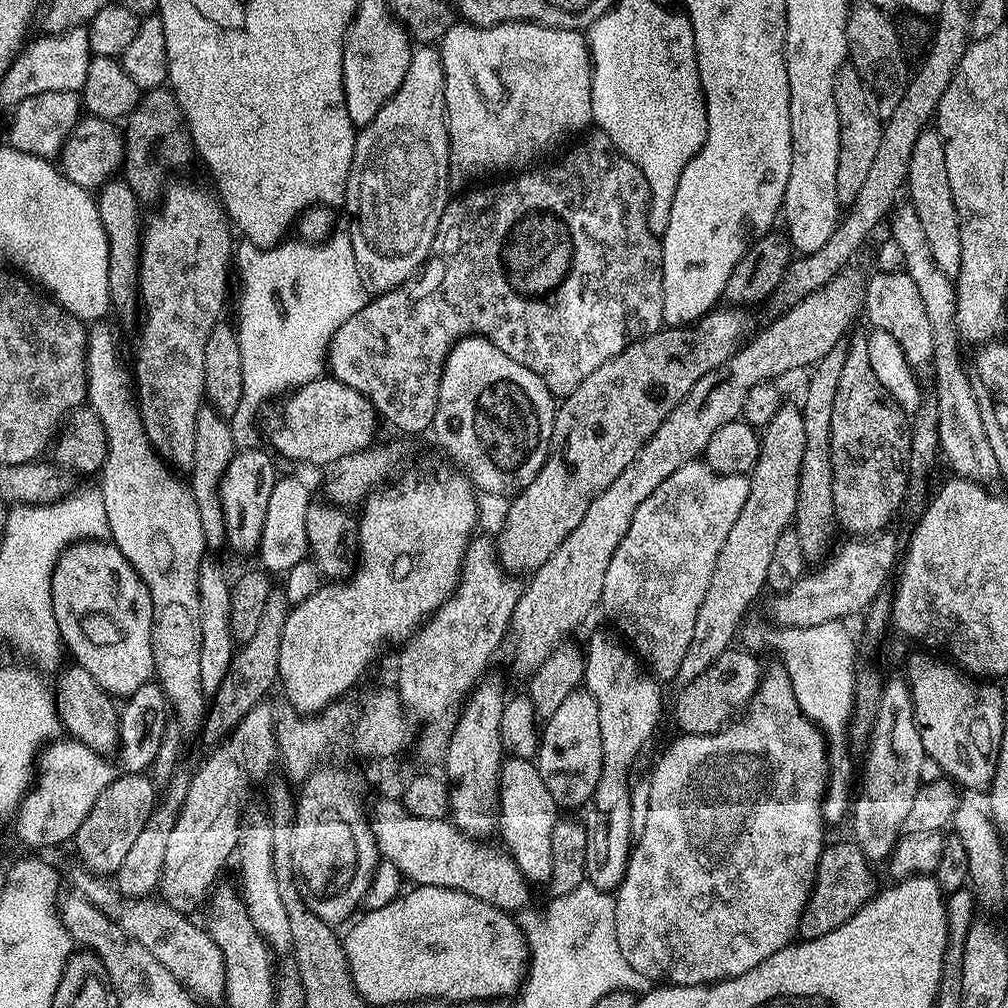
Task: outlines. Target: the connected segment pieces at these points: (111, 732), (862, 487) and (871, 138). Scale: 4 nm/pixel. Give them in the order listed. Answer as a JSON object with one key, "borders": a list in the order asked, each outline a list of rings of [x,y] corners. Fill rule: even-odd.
{"borders":[[[[71,666],[60,677],[54,680],[54,695],[56,697],[56,713],[60,715],[63,731],[71,739],[90,746],[98,755],[107,757],[108,751],[115,749],[120,742],[120,714],[118,704],[113,697],[86,674],[79,666]]],[[[853,331],[850,336],[850,343],[848,345],[848,353],[846,354],[846,363],[842,369],[842,378],[838,381],[838,394],[834,394],[834,406],[830,410],[830,450],[832,451],[832,505],[836,511],[834,520],[837,525],[840,524],[846,531],[852,532],[853,537],[867,538],[875,536],[878,532],[883,532],[889,527],[888,524],[892,520],[892,515],[896,511],[901,511],[902,505],[905,501],[908,488],[908,455],[911,452],[911,438],[910,424],[906,419],[906,413],[903,408],[897,404],[895,398],[886,391],[884,387],[878,382],[878,378],[874,374],[874,370],[870,366],[870,354],[866,354],[866,346],[868,345],[867,335],[862,331]]],[[[851,66],[840,68],[834,78],[834,106],[838,108],[838,126],[840,127],[836,193],[841,205],[851,206],[854,198],[858,198],[858,190],[862,190],[870,166],[874,163],[882,121],[870,110],[868,92],[862,86],[855,68]]]]}

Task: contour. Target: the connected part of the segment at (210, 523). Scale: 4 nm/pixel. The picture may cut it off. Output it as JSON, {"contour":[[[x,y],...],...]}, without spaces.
{"contour":[[[201,406],[194,418],[194,462],[190,469],[190,487],[198,506],[198,518],[202,518],[204,542],[209,549],[224,548],[226,544],[226,524],[220,502],[220,482],[226,466],[230,466],[238,447],[231,434],[231,426],[225,417],[211,406]]]}

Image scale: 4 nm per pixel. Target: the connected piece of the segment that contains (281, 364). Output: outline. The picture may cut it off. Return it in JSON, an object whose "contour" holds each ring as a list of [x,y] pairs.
{"contour":[[[299,238],[289,239],[287,242],[275,244],[272,248],[259,248],[257,244],[240,242],[234,248],[234,268],[240,271],[240,317],[234,320],[238,346],[241,347],[242,372],[321,372],[326,368],[326,353],[328,344],[334,338],[338,326],[346,322],[366,302],[366,284],[360,275],[360,268],[356,265],[352,244],[346,238],[329,238],[323,244],[305,244]]]}

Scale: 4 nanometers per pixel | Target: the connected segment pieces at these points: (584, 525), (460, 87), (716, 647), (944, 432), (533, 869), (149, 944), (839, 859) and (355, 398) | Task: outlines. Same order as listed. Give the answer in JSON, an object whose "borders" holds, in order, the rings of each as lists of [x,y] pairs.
{"borders":[[[[856,267],[844,268],[838,276],[826,282],[826,286],[802,298],[798,306],[788,312],[779,313],[773,319],[776,320],[773,324],[766,325],[756,337],[753,335],[727,362],[710,370],[710,374],[698,378],[690,394],[686,394],[686,398],[682,398],[682,402],[678,402],[678,406],[670,410],[662,426],[654,430],[654,434],[644,443],[634,460],[618,474],[618,478],[614,478],[614,482],[610,482],[610,486],[606,486],[606,490],[602,490],[602,494],[592,499],[582,522],[574,526],[572,533],[558,546],[558,550],[554,550],[554,554],[550,554],[550,558],[546,558],[546,562],[542,562],[542,566],[527,577],[506,633],[506,649],[512,655],[512,668],[518,675],[524,676],[523,678],[531,677],[536,668],[546,662],[556,645],[571,637],[568,635],[591,614],[592,607],[595,609],[599,605],[606,566],[610,566],[610,558],[614,558],[614,550],[618,550],[618,542],[622,542],[638,506],[642,506],[642,502],[646,502],[646,498],[650,498],[650,494],[654,494],[654,490],[658,490],[658,486],[662,486],[662,482],[666,482],[666,478],[670,478],[674,470],[684,464],[693,463],[703,453],[708,440],[719,427],[726,426],[741,415],[746,394],[750,394],[750,390],[754,390],[754,386],[759,384],[779,381],[779,376],[784,376],[787,372],[796,372],[799,368],[811,369],[823,356],[830,354],[837,342],[845,339],[846,333],[853,327],[851,324],[855,322],[856,314],[860,314],[864,307],[866,272]]],[[[511,20],[505,24],[496,24],[492,28],[475,28],[467,22],[453,22],[450,30],[446,30],[446,34],[438,41],[438,47],[446,78],[446,118],[450,146],[448,175],[453,185],[464,184],[475,176],[488,176],[491,172],[508,174],[513,170],[527,169],[539,161],[536,159],[543,152],[558,147],[571,132],[583,133],[583,128],[592,120],[592,57],[583,31],[574,28],[546,28],[542,24],[529,24],[527,20]]],[[[781,403],[774,418],[763,425],[759,439],[760,453],[750,471],[748,497],[734,526],[730,526],[730,534],[726,534],[726,542],[722,542],[722,550],[718,550],[718,558],[710,574],[710,586],[706,586],[702,606],[698,606],[698,618],[694,622],[694,634],[690,634],[690,646],[686,646],[682,666],[678,666],[676,671],[676,680],[681,685],[690,683],[723,652],[733,647],[738,636],[738,625],[745,619],[747,608],[759,598],[760,591],[765,591],[774,545],[792,523],[798,500],[802,454],[806,448],[801,405]]],[[[904,204],[893,215],[891,239],[901,247],[904,271],[913,279],[918,294],[921,295],[922,306],[925,307],[926,318],[929,319],[930,330],[933,335],[934,350],[932,351],[931,371],[934,370],[936,382],[936,399],[934,405],[937,410],[939,449],[946,456],[949,466],[959,479],[966,479],[976,483],[990,484],[997,481],[1000,471],[998,460],[991,449],[982,423],[981,410],[977,399],[974,398],[972,383],[968,380],[965,365],[960,364],[960,348],[962,342],[956,329],[956,299],[955,287],[951,277],[944,275],[938,269],[934,256],[930,251],[930,244],[923,233],[922,222],[918,221],[917,212],[910,204]]],[[[505,759],[499,773],[498,836],[504,839],[503,847],[532,886],[547,885],[551,878],[551,834],[557,821],[556,803],[554,798],[550,798],[550,790],[546,790],[546,782],[542,782],[535,763],[532,760]]],[[[87,870],[79,871],[72,876],[75,891],[120,924],[130,938],[138,938],[138,942],[142,942],[142,946],[146,946],[146,950],[150,950],[150,954],[154,954],[154,958],[158,958],[158,962],[162,962],[197,1000],[208,1005],[225,999],[222,950],[209,932],[159,898],[125,898],[111,879]]],[[[845,838],[837,844],[829,843],[824,853],[818,858],[816,881],[812,884],[812,893],[808,896],[806,906],[800,919],[800,940],[813,940],[831,936],[843,929],[845,922],[854,918],[858,910],[872,899],[878,885],[872,877],[873,865],[862,854],[862,850],[851,839]]],[[[331,378],[306,382],[288,392],[284,401],[284,408],[269,407],[268,417],[264,416],[262,420],[263,435],[264,432],[268,435],[273,448],[271,451],[277,457],[280,455],[288,460],[301,460],[304,464],[327,466],[343,455],[373,443],[372,434],[378,421],[376,407],[368,397],[342,382]]]]}

